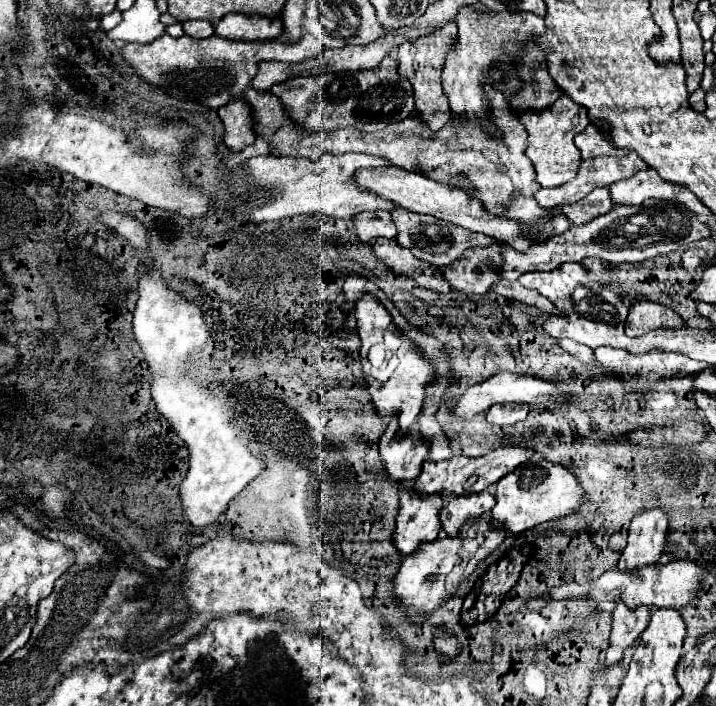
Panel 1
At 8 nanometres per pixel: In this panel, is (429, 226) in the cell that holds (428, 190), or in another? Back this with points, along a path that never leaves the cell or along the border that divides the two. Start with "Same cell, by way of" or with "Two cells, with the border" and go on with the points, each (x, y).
Two cells, with the border (396, 205), (404, 207), (408, 211), (432, 215), (436, 219), (442, 219), (442, 221), (454, 223), (454, 225), (465, 227), (467, 230), (483, 234)

